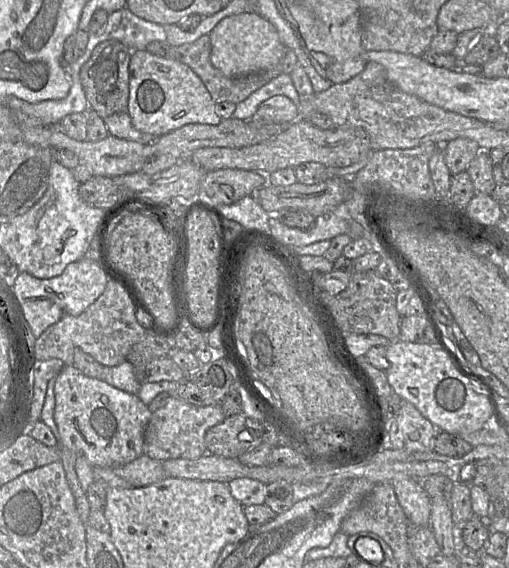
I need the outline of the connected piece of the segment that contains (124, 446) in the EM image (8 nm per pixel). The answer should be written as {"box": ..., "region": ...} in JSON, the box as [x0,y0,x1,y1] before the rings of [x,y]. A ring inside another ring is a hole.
{"box":[54,365,152,524],"region":[[[64,365],[57,375],[54,396],[54,421],[60,434],[60,461],[77,512],[82,522],[87,524],[90,505],[76,475],[77,457],[85,458],[93,467],[119,467],[132,462],[143,454],[144,431],[152,413],[137,395],[88,377],[73,365]]]}

